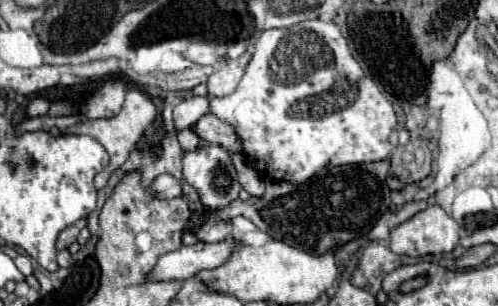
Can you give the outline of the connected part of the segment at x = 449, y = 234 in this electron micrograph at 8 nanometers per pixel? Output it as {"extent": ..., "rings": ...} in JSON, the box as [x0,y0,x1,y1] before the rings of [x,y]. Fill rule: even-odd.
{"extent":[390,205,460,257],"rings":[[[438,205],[428,207],[390,233],[390,251],[406,257],[446,255],[458,245],[460,225]]]}

